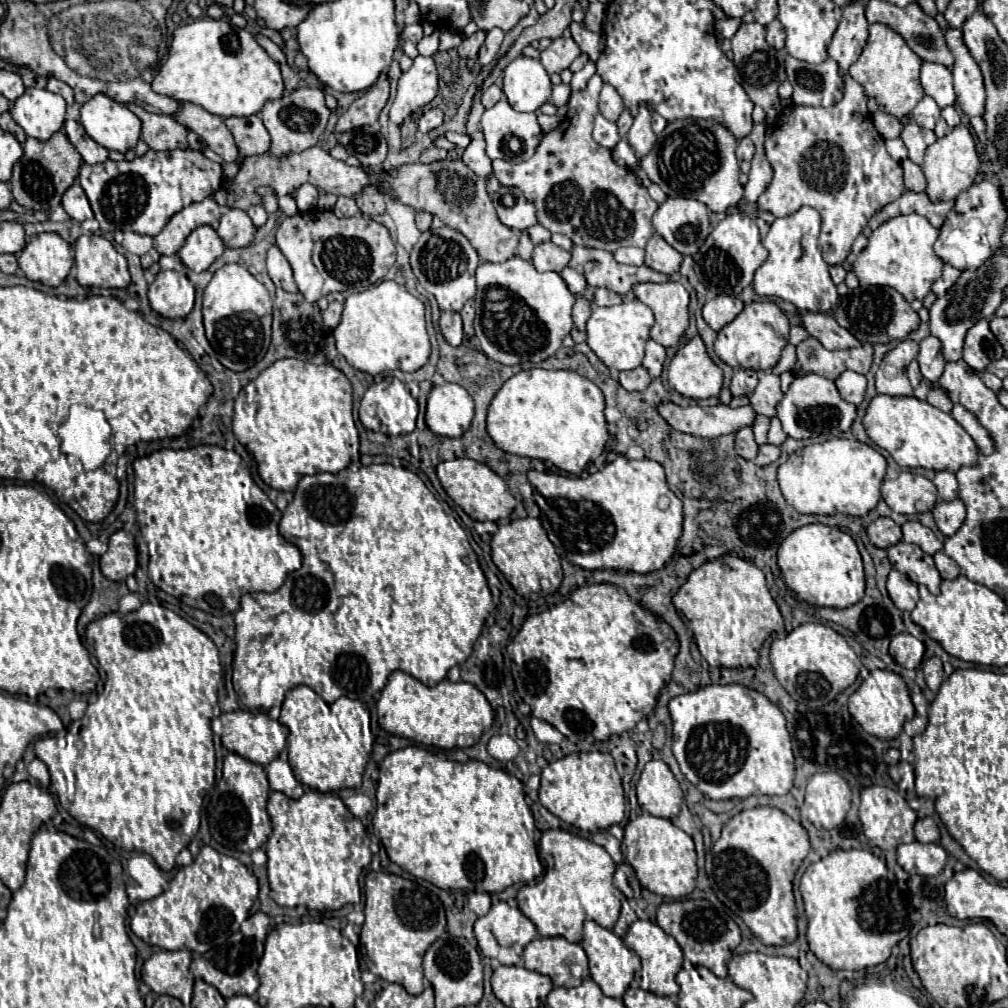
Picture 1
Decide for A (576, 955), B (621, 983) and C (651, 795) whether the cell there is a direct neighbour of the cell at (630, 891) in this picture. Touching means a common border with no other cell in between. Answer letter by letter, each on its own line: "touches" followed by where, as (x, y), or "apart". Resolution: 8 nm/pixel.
A: apart
B: apart
C: apart

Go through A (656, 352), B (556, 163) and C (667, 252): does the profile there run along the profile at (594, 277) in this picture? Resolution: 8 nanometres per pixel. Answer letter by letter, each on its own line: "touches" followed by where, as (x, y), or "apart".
A: apart
B: touches (594, 248)
C: touches (656, 270)

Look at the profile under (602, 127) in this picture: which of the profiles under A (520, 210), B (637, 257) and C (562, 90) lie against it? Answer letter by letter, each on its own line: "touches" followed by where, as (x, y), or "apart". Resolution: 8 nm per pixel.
A: apart
B: apart
C: apart

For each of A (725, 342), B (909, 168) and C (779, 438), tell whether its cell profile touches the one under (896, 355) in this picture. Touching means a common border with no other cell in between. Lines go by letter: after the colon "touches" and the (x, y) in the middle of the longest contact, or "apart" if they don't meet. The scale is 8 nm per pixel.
A: apart
B: apart
C: apart

